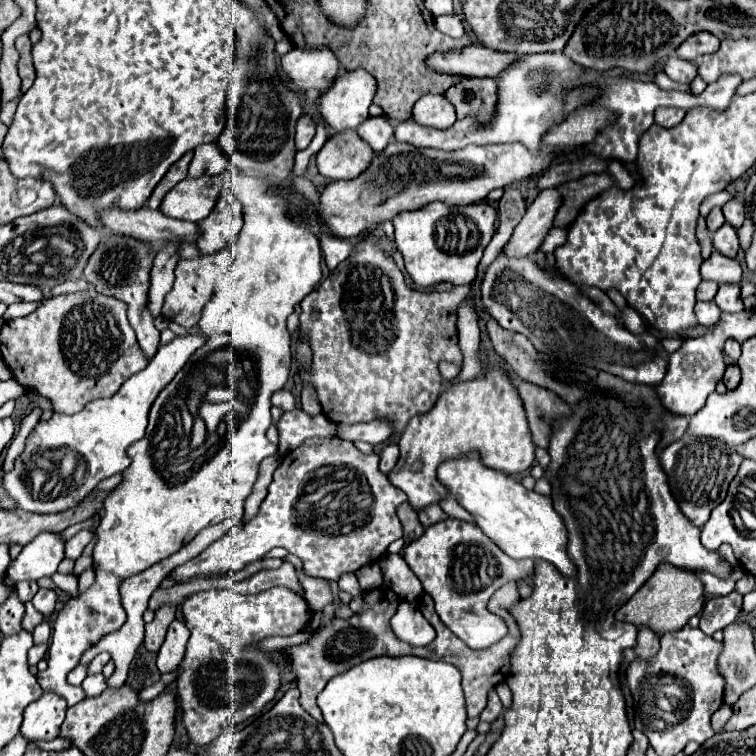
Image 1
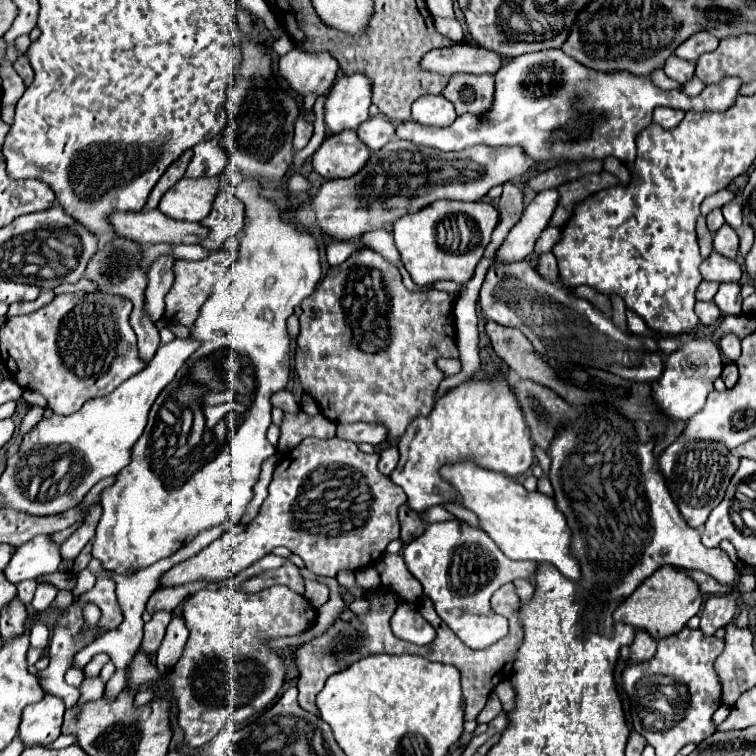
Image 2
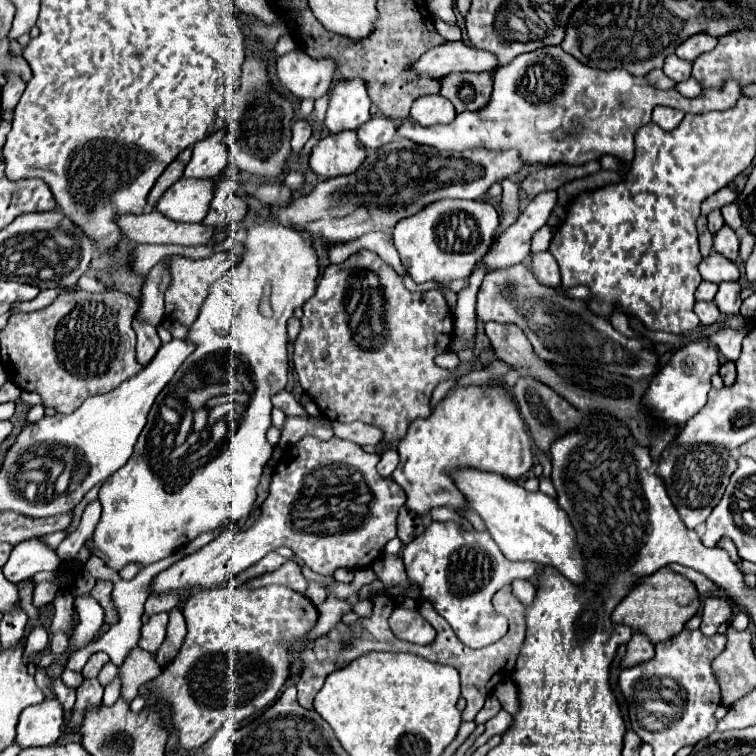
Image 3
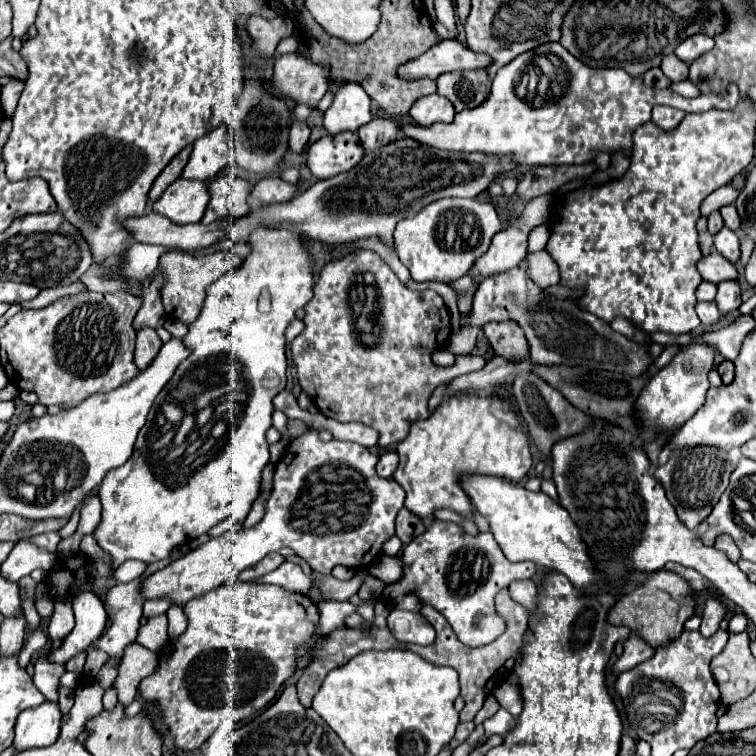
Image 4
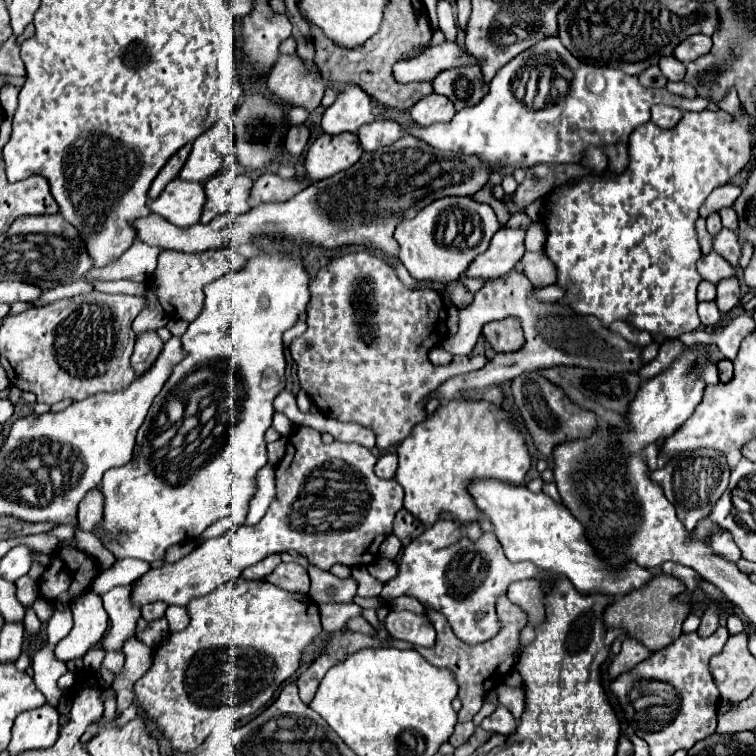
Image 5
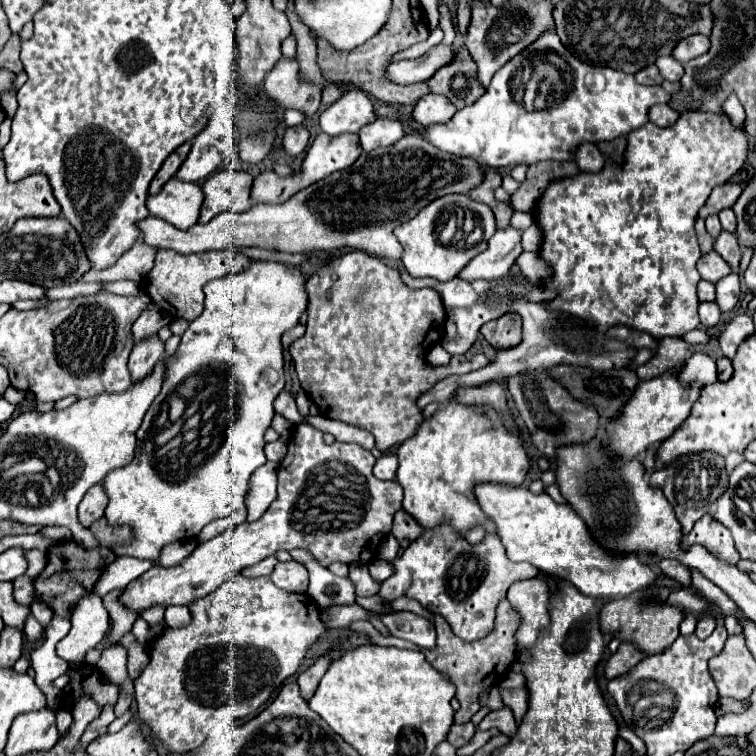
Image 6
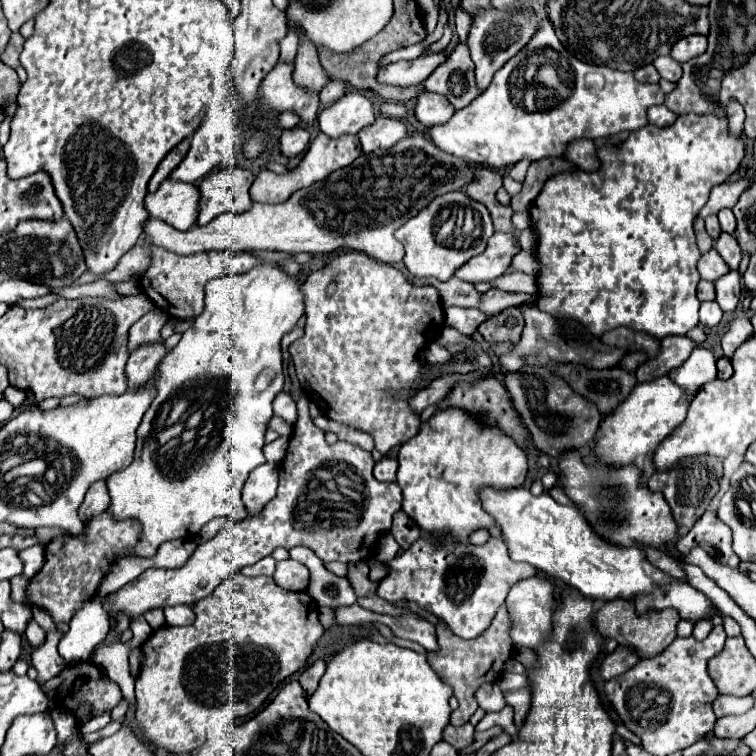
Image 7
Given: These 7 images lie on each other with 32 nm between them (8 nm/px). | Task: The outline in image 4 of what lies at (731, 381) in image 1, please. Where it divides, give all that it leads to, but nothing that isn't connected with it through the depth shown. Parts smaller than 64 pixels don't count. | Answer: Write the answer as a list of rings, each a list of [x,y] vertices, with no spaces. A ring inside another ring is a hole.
[[[724,360],[722,364],[718,364],[718,374],[724,384],[730,384],[734,378],[734,364],[730,360]]]

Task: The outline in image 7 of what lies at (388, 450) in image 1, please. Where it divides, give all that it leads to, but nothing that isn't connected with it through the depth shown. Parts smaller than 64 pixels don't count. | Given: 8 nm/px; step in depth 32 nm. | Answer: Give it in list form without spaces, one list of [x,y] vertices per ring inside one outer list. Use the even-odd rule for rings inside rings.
[[[384,456],[380,462],[376,462],[374,466],[374,478],[380,482],[396,482],[396,470],[398,470],[398,462],[396,458],[388,458]]]

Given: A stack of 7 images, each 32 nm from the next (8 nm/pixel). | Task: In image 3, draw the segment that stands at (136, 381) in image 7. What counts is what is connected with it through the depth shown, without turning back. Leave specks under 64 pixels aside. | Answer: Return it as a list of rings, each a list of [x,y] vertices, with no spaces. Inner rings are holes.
[[[134,318],[134,330],[136,330],[136,336],[138,336],[136,360],[138,360],[138,364],[148,366],[150,360],[156,356],[158,348],[162,346],[162,342],[160,342],[154,326],[150,326],[146,322],[138,322],[136,318]]]

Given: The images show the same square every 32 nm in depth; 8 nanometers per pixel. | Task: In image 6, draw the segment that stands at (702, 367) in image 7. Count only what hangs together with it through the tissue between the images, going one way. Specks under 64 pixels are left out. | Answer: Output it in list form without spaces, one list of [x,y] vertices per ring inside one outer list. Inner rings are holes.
[[[698,350],[694,352],[678,372],[678,380],[686,386],[690,384],[702,384],[706,386],[708,382],[716,380],[716,362],[710,354]]]

